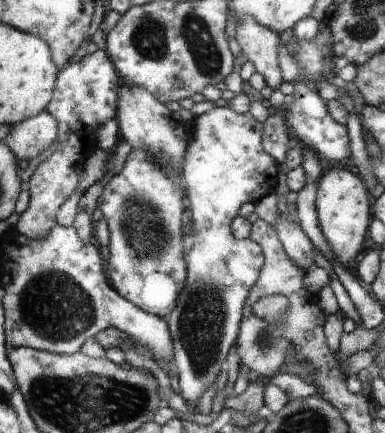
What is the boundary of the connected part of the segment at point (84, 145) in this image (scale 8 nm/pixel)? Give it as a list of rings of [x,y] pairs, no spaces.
[[[107,50],[86,55],[80,62],[61,70],[57,90],[48,109],[58,120],[59,138],[28,186],[31,204],[21,215],[16,230],[18,233],[37,241],[49,238],[53,233],[53,229],[59,224],[56,218],[58,212],[80,187],[87,161],[101,149],[99,131],[108,122],[120,118],[123,84]]]

